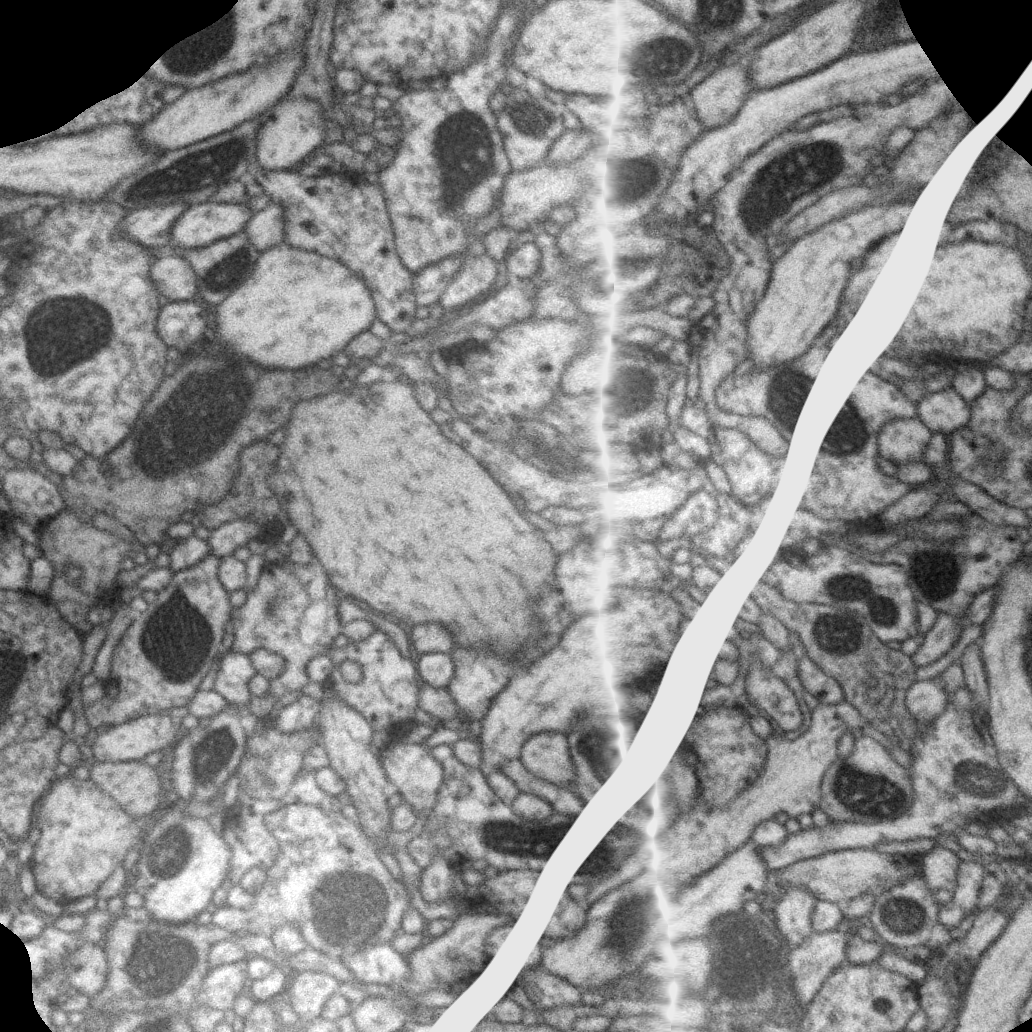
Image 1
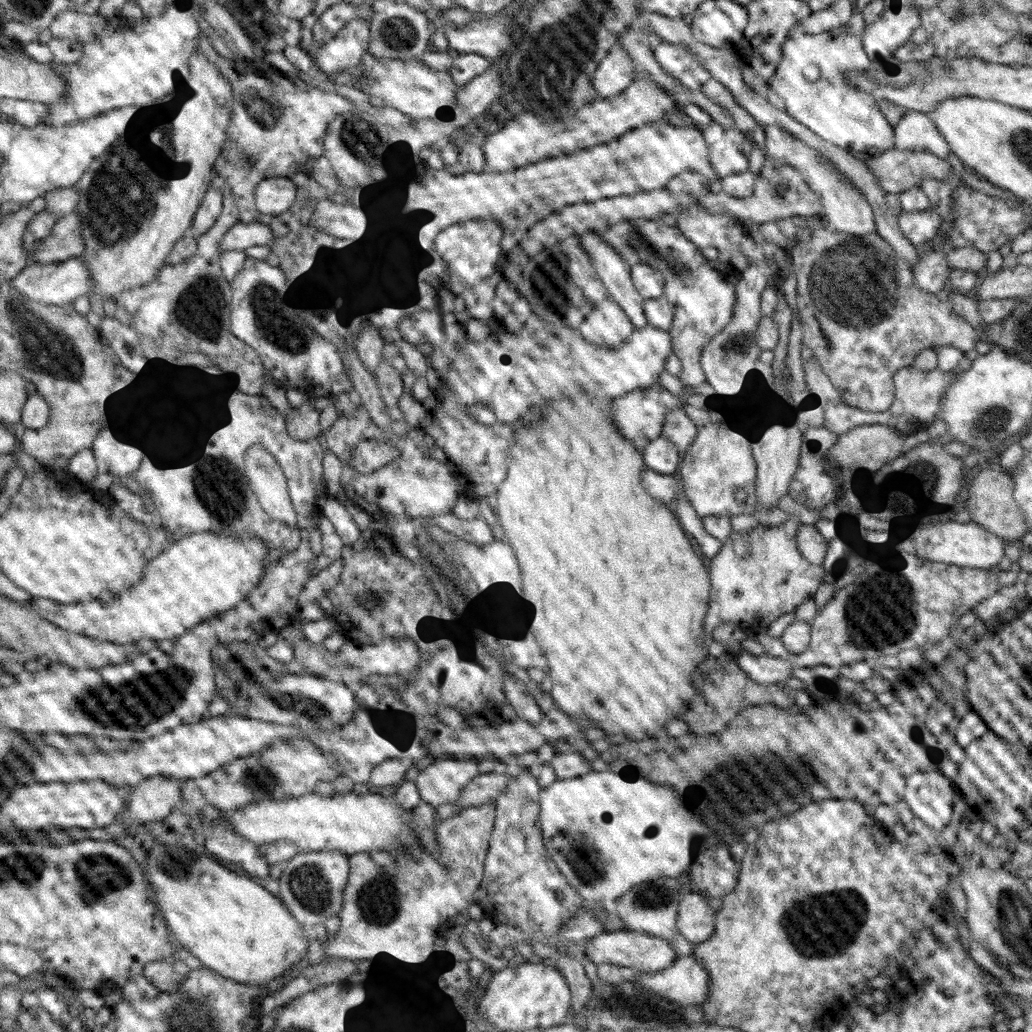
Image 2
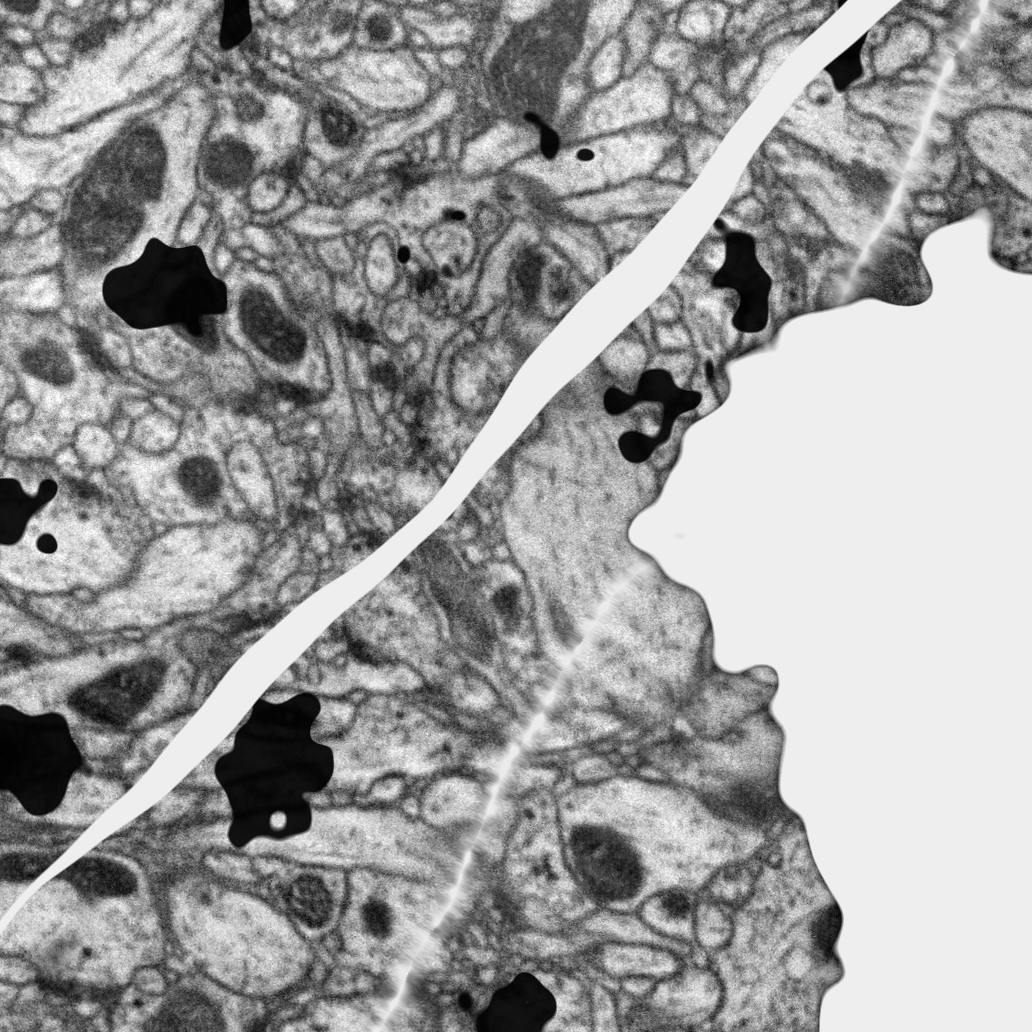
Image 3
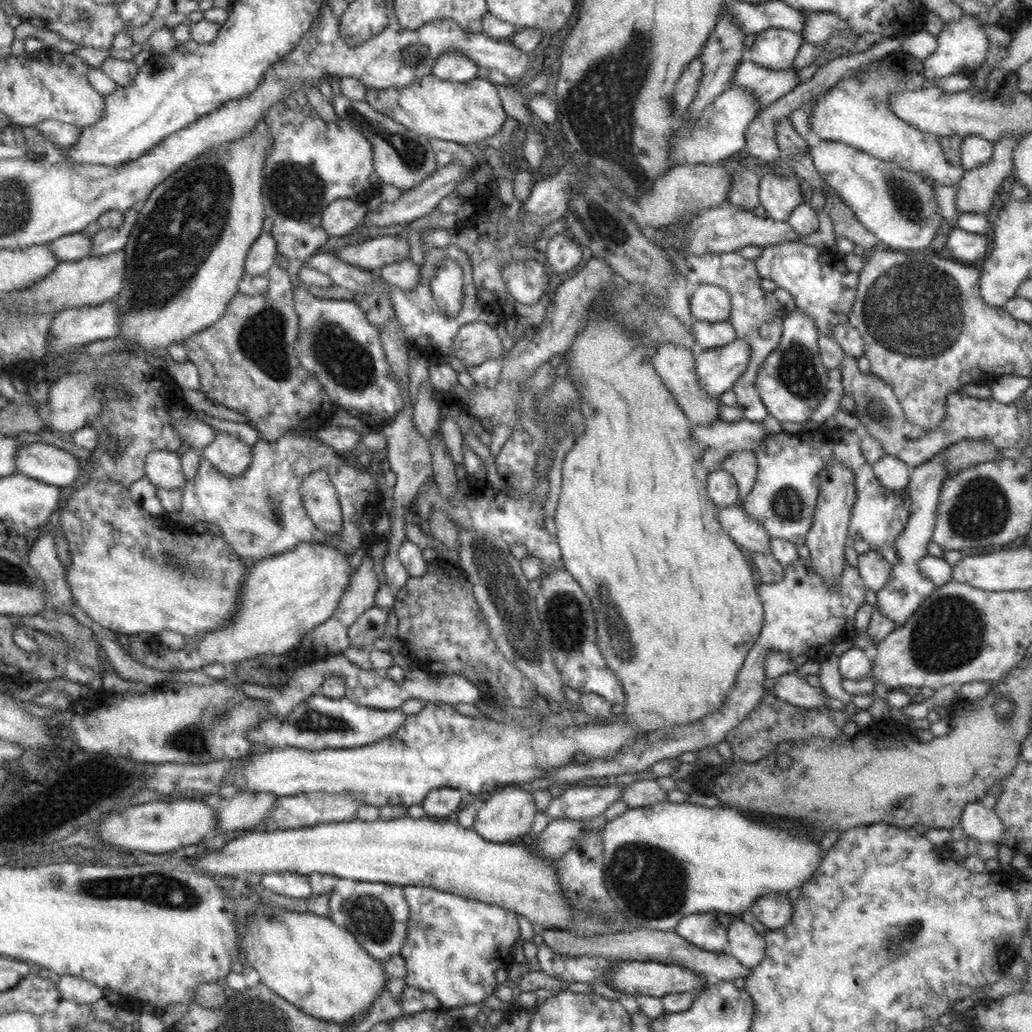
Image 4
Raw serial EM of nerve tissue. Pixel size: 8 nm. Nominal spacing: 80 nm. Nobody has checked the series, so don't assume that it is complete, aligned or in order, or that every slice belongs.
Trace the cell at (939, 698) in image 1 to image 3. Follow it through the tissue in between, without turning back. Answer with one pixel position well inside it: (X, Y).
(268, 191)

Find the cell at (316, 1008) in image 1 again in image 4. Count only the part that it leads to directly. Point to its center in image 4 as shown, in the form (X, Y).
(969, 248)

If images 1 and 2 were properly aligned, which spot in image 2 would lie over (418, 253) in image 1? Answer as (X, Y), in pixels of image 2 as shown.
(476, 823)

